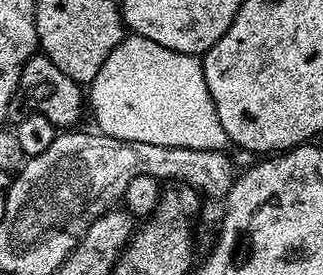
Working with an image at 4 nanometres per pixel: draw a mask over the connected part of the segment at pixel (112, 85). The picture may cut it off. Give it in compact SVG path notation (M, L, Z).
M128 34L117 45L117 49L105 57L105 65L101 65L97 77L89 85L89 111L95 114L94 126L98 134L121 141L194 151L226 152L229 147L225 128L221 126L221 117L217 117L217 109L213 105L213 97L209 97L209 85L205 85L200 56L165 49L165 45L149 41L149 37Z

